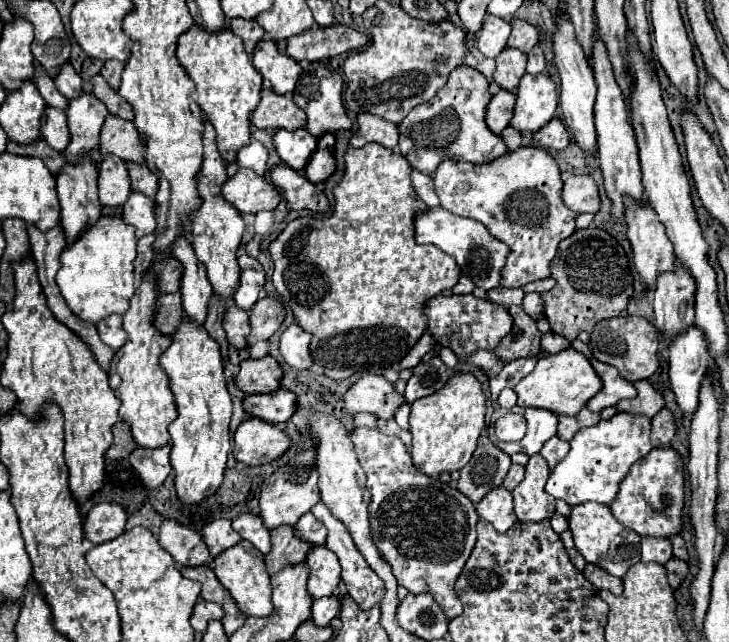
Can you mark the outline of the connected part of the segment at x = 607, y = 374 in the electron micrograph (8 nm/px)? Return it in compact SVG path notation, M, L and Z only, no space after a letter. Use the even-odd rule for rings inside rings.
M591 358L591 364L593 364L595 372L599 374L599 378L603 380L603 388L599 390L599 394L587 402L587 408L591 412L601 412L603 408L615 406L619 400L637 396L635 386L631 382L623 380L619 376L619 372L615 372L615 368L611 368L609 364L599 364L599 360L595 360L595 358Z

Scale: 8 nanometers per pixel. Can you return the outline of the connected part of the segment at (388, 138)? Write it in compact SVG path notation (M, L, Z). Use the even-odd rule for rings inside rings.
M369 112L359 114L357 122L359 122L359 130L351 138L351 146L361 148L367 142L379 142L385 148L397 146L399 132L397 132L397 126L393 122L387 122L381 116L375 116L375 114L369 114Z

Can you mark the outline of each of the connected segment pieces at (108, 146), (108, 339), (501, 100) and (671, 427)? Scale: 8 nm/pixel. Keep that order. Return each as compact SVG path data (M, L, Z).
M107 116L101 128L101 154L111 152L113 156L119 156L123 162L135 162L143 164L143 142L139 138L139 132L135 130L133 122L119 120L117 116Z
M119 314L105 318L105 320L97 326L97 330L99 330L101 340L103 340L107 346L111 346L113 350L119 350L119 348L125 344L125 340L127 340L127 332L123 330L121 316L119 316Z
M501 90L499 94L495 94L491 98L489 108L487 108L487 126L495 134L501 134L503 128L507 128L511 122L513 108L515 108L515 94L513 92Z
M663 408L653 420L651 420L651 444L653 446L669 446L675 432L677 432L677 424L673 420L673 414Z

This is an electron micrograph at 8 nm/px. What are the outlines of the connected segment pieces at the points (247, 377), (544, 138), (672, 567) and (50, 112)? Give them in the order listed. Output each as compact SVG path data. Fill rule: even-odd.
M265 356L259 360L243 360L241 370L235 378L237 388L265 388L265 390L243 390L249 394L267 394L275 392L281 386L283 370L273 356Z
M553 118L533 134L533 144L543 150L565 150L569 144L569 132L559 118Z
M673 558L671 562L667 562L667 572L669 572L669 584L673 590L679 590L679 586L683 584L685 576L689 574L689 566L677 558Z
M47 108L41 118L41 136L43 140L57 152L63 152L69 144L69 128L67 116L63 110Z

